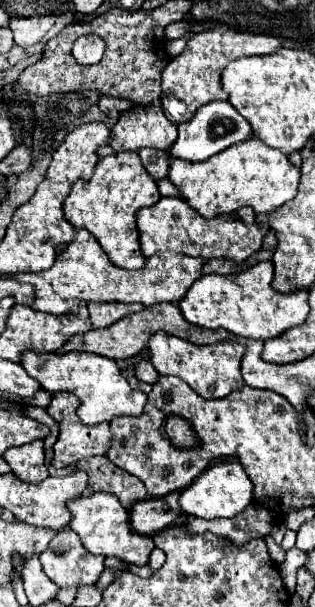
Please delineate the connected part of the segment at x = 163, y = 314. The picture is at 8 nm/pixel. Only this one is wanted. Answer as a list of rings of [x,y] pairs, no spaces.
[[[162,302],[162,304],[154,304],[150,308],[144,308],[138,314],[130,314],[128,318],[122,318],[120,322],[116,322],[112,326],[106,326],[102,330],[88,330],[84,334],[76,334],[66,342],[64,348],[76,348],[80,352],[94,352],[94,354],[100,354],[100,356],[106,356],[106,358],[112,358],[112,360],[124,360],[124,358],[132,358],[140,350],[144,350],[148,346],[150,336],[158,330],[180,336],[180,338],[190,340],[194,344],[216,344],[216,342],[222,342],[222,340],[236,340],[236,336],[228,334],[228,330],[204,330],[200,326],[188,324],[188,320],[182,316],[182,312],[176,304]]]

